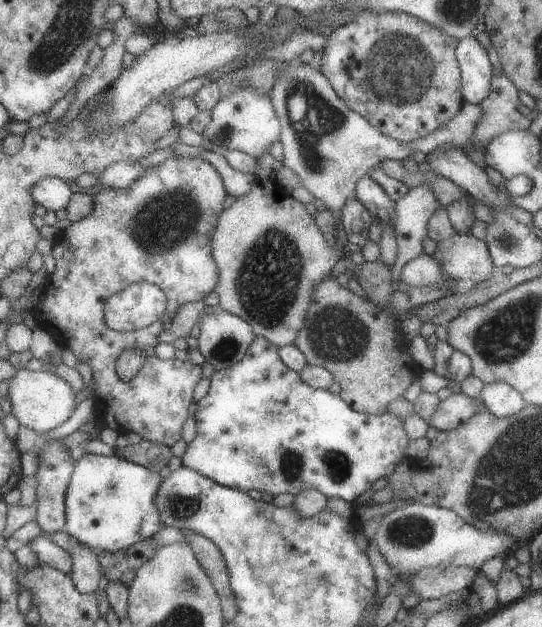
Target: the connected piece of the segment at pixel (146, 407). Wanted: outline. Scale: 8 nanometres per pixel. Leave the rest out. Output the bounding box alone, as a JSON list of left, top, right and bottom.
[30,157,227,447]

